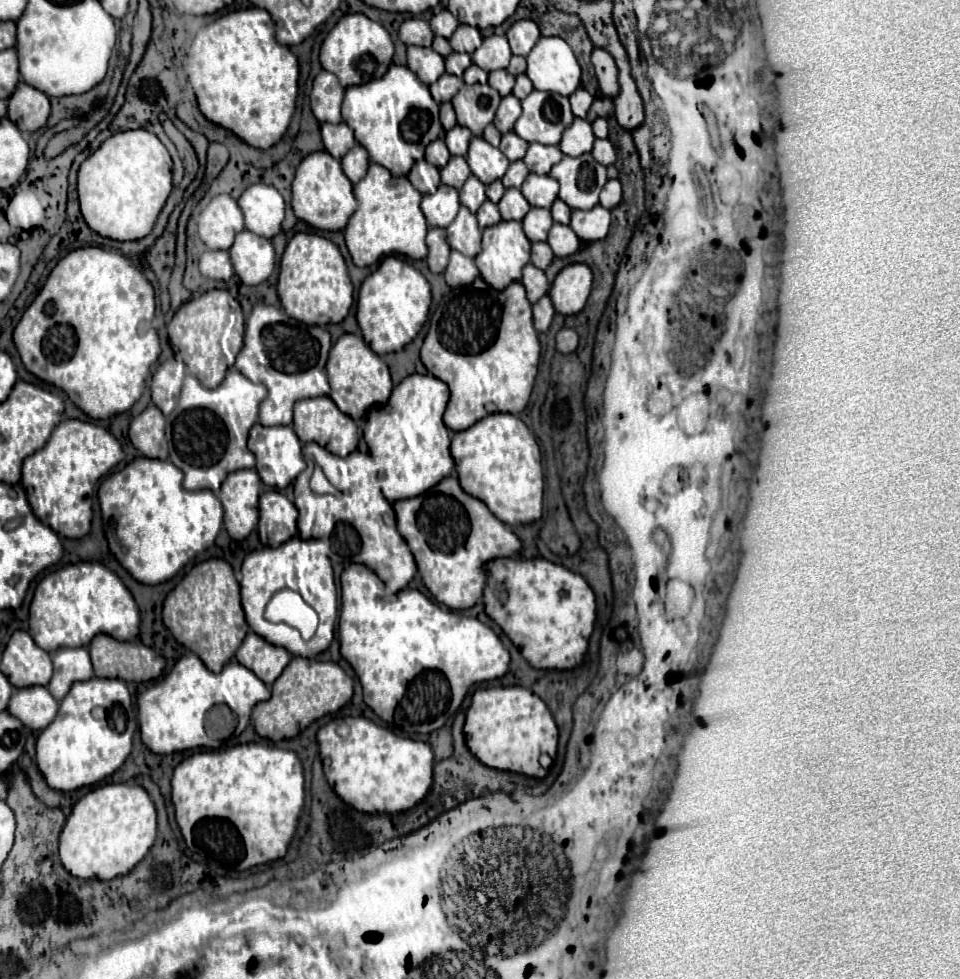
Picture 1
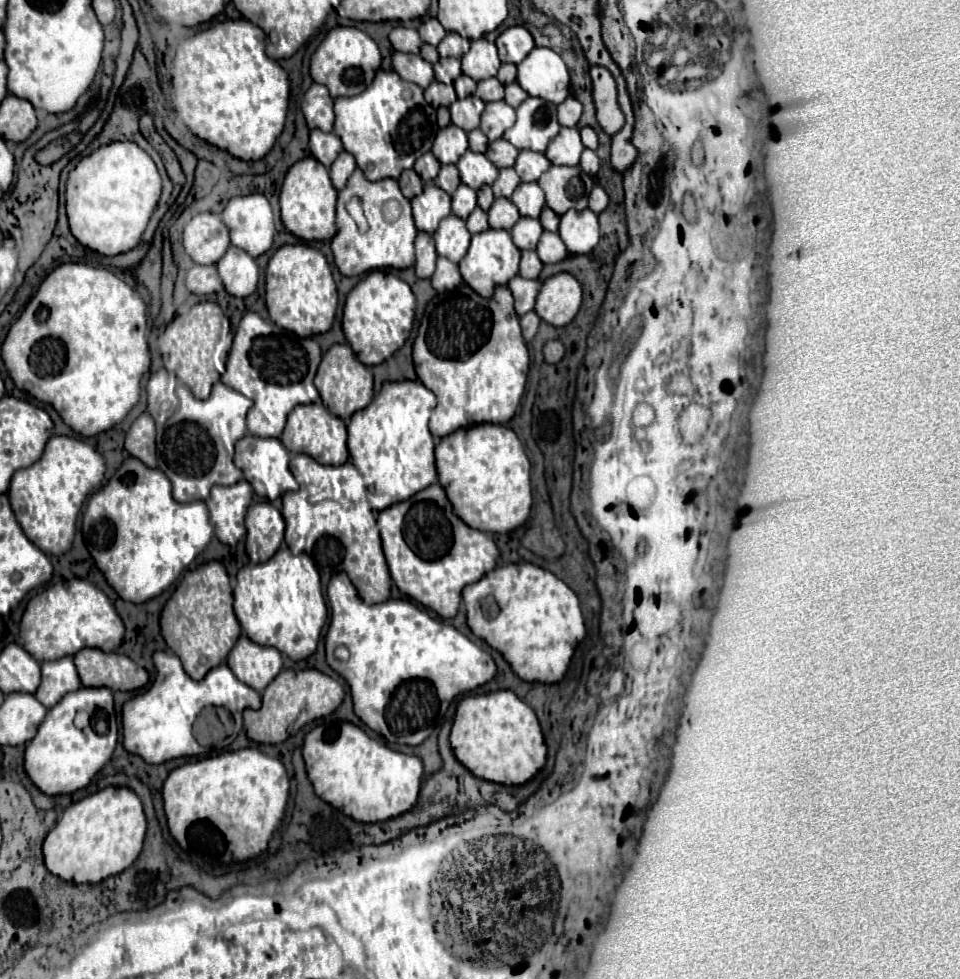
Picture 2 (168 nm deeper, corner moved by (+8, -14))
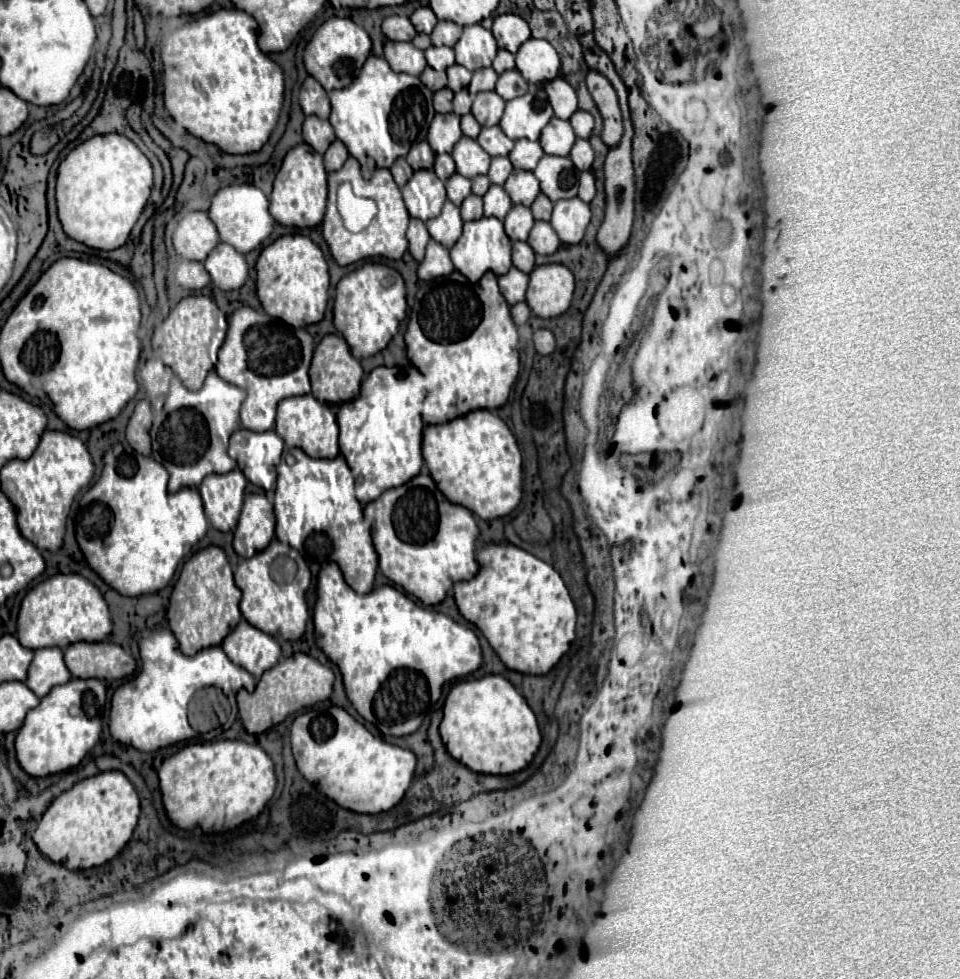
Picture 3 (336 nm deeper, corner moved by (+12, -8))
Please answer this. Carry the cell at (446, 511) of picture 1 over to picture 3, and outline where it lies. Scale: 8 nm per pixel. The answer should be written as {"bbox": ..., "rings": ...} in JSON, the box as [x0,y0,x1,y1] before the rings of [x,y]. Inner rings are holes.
{"bbox":[365,474,481,606],"rings":[[[419,474],[411,482],[383,492],[379,500],[365,504],[365,522],[371,526],[381,572],[425,606],[441,604],[455,582],[471,580],[479,572],[475,552],[481,532],[473,514],[451,504],[429,474]]]}

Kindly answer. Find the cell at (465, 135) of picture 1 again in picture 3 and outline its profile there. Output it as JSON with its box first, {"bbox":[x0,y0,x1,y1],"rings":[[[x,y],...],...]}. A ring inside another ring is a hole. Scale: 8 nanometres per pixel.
{"bbox":[427,114,463,154],"rings":[[[435,114],[431,126],[429,126],[429,134],[427,134],[427,142],[431,144],[431,148],[437,154],[449,154],[455,144],[461,140],[463,132],[459,128],[459,116],[455,114]]]}

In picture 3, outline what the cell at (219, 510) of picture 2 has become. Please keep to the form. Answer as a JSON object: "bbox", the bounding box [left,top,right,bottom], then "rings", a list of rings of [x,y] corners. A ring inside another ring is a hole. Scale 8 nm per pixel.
{"bbox":[199,468,247,532],"rings":[[[239,468],[227,474],[211,474],[203,480],[199,492],[203,498],[205,514],[213,528],[221,532],[235,530],[247,480]]]}

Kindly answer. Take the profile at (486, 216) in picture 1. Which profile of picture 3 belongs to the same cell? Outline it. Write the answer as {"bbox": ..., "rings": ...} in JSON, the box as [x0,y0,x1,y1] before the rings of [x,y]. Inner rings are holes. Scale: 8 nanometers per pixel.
{"bbox":[461,194,483,222],"rings":[[[469,194],[463,204],[461,204],[461,218],[465,222],[471,222],[471,220],[479,220],[483,218],[483,200],[475,194]]]}

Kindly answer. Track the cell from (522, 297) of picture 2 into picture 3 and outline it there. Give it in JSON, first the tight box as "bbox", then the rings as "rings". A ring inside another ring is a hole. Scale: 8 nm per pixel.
{"bbox":[499,268,529,306],"rings":[[[511,268],[507,274],[499,276],[501,294],[505,296],[505,300],[507,300],[511,306],[525,300],[527,284],[529,284],[529,276],[527,276],[525,272],[519,272],[517,268]]]}

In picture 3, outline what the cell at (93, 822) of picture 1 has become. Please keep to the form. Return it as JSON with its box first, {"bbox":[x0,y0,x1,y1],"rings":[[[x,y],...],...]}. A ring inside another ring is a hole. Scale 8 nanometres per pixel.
{"bbox":[33,772,139,870],"rings":[[[99,772],[53,800],[43,814],[33,842],[55,864],[69,870],[95,868],[115,858],[129,842],[139,820],[139,796],[123,772]]]}

